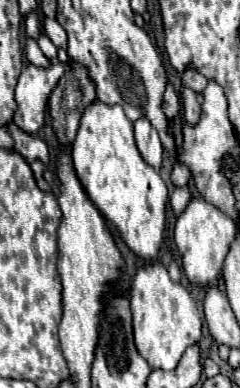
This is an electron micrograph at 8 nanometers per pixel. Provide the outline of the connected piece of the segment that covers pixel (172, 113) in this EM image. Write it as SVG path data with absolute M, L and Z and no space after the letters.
M172 83L166 85L166 91L164 91L164 97L162 97L162 99L164 99L164 101L162 101L164 115L166 115L168 119L178 117L178 113L180 113L180 99L178 99L178 95L176 95L176 91L174 91L174 87L172 87Z

